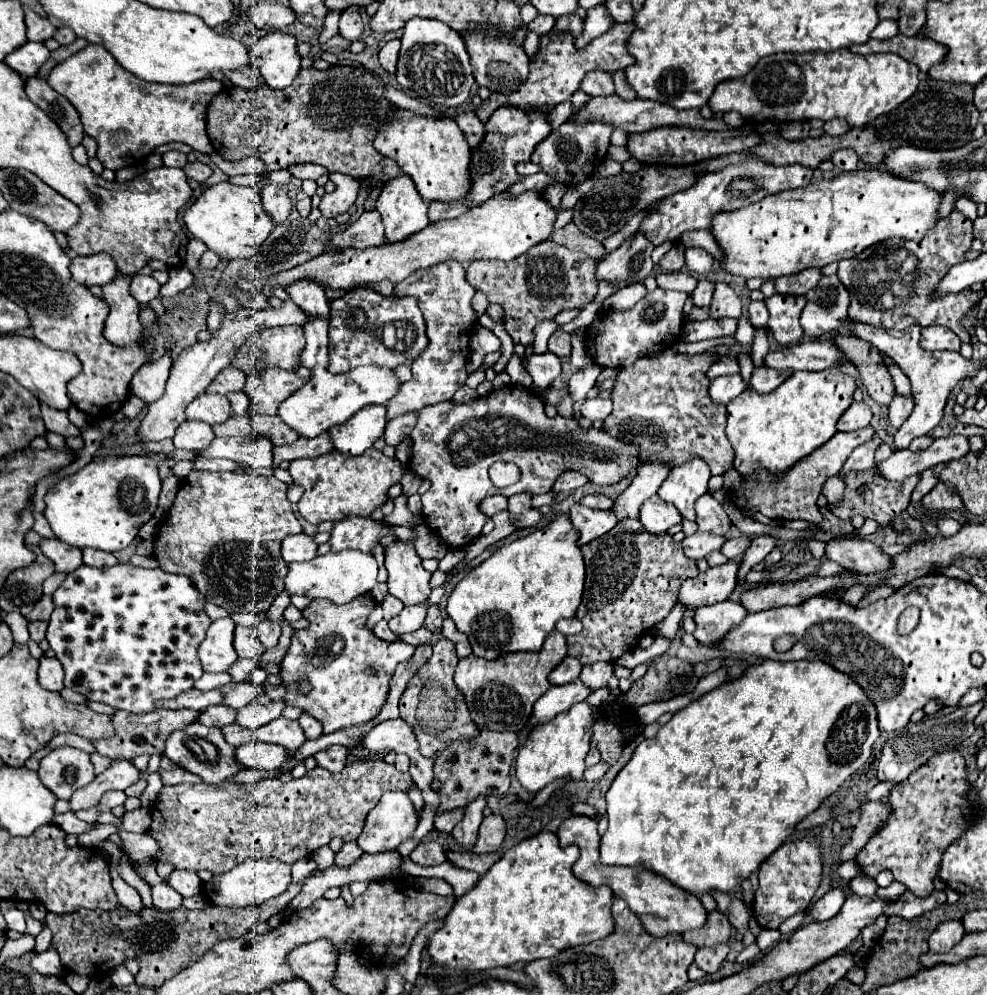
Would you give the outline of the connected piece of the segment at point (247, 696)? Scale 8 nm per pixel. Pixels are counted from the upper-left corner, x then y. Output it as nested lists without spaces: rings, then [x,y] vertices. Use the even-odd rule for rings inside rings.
[[[245,681],[245,683],[227,683],[223,687],[217,687],[223,693],[223,705],[229,705],[233,709],[241,709],[243,705],[247,705],[257,693],[259,687]]]

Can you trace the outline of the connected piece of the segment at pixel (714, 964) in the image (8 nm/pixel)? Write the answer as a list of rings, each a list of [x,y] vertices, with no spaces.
[[[719,943],[719,945],[713,945],[713,947],[703,947],[695,953],[695,963],[705,973],[715,973],[719,969],[719,965],[725,961],[727,953],[729,953],[727,943]]]

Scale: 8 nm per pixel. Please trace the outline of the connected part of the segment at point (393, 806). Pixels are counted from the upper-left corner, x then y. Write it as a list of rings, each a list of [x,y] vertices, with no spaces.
[[[387,791],[375,809],[369,811],[357,845],[365,853],[393,851],[401,841],[409,839],[417,827],[419,815],[403,791]]]

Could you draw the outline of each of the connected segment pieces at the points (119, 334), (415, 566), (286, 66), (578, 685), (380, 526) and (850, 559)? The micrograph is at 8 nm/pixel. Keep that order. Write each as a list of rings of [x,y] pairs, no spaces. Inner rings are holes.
[[[121,275],[103,287],[103,299],[109,303],[111,313],[105,325],[105,337],[115,345],[129,345],[141,337],[139,303],[129,293],[131,275]]]
[[[395,539],[385,547],[385,567],[389,573],[389,593],[401,599],[405,605],[415,605],[427,601],[431,587],[427,573],[421,565],[421,557],[409,541]]]
[[[275,31],[267,33],[251,47],[251,61],[267,87],[283,89],[293,83],[301,69],[301,57],[297,55],[295,43],[293,35]]]
[[[579,679],[567,683],[567,685],[559,685],[559,687],[551,687],[541,699],[539,703],[535,703],[535,715],[531,715],[531,723],[527,727],[527,731],[535,725],[535,723],[543,723],[551,717],[555,717],[561,711],[567,711],[573,703],[577,701],[585,701],[587,695],[591,693],[591,689],[581,683]]]
[[[347,517],[335,523],[329,545],[335,553],[343,549],[359,549],[363,553],[371,553],[373,545],[379,543],[379,539],[387,533],[391,533],[391,527],[383,521],[373,521],[371,517]]]
[[[857,537],[827,543],[825,559],[857,573],[883,571],[883,567],[889,567],[893,563],[891,557],[885,555],[875,543]]]

